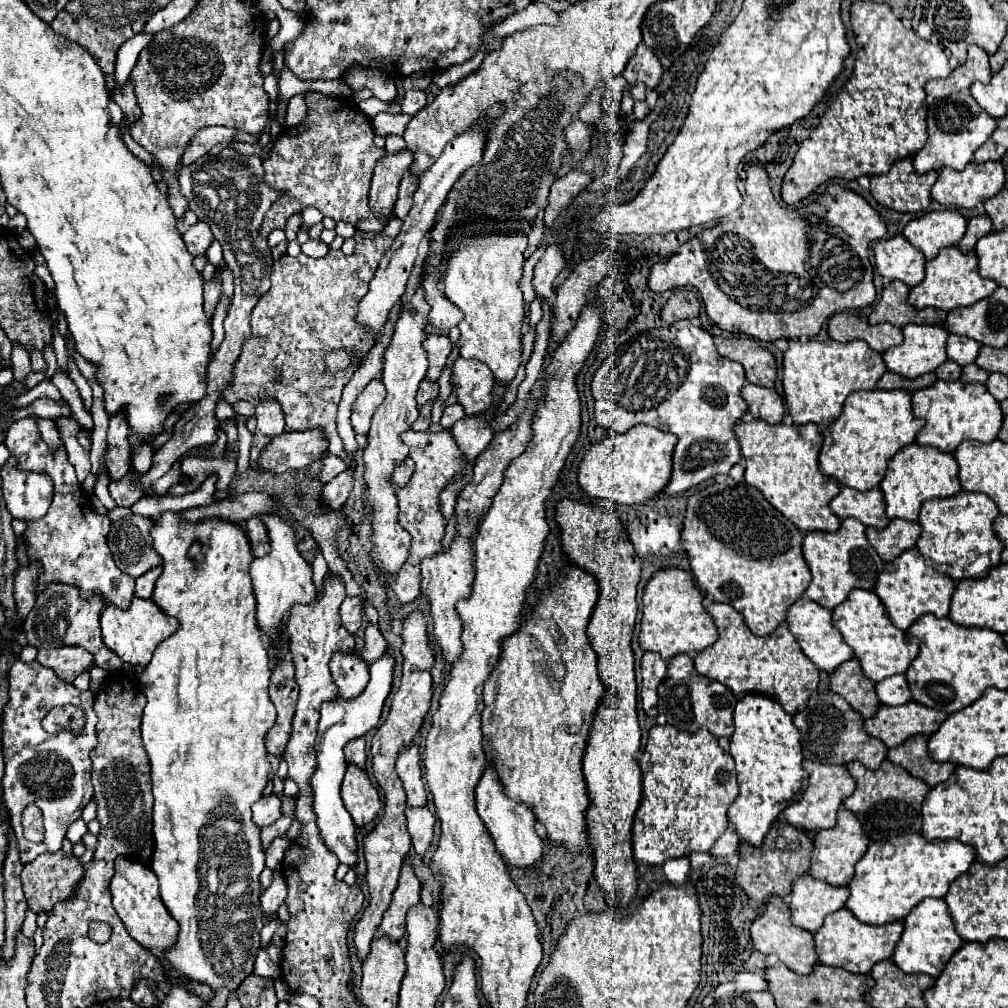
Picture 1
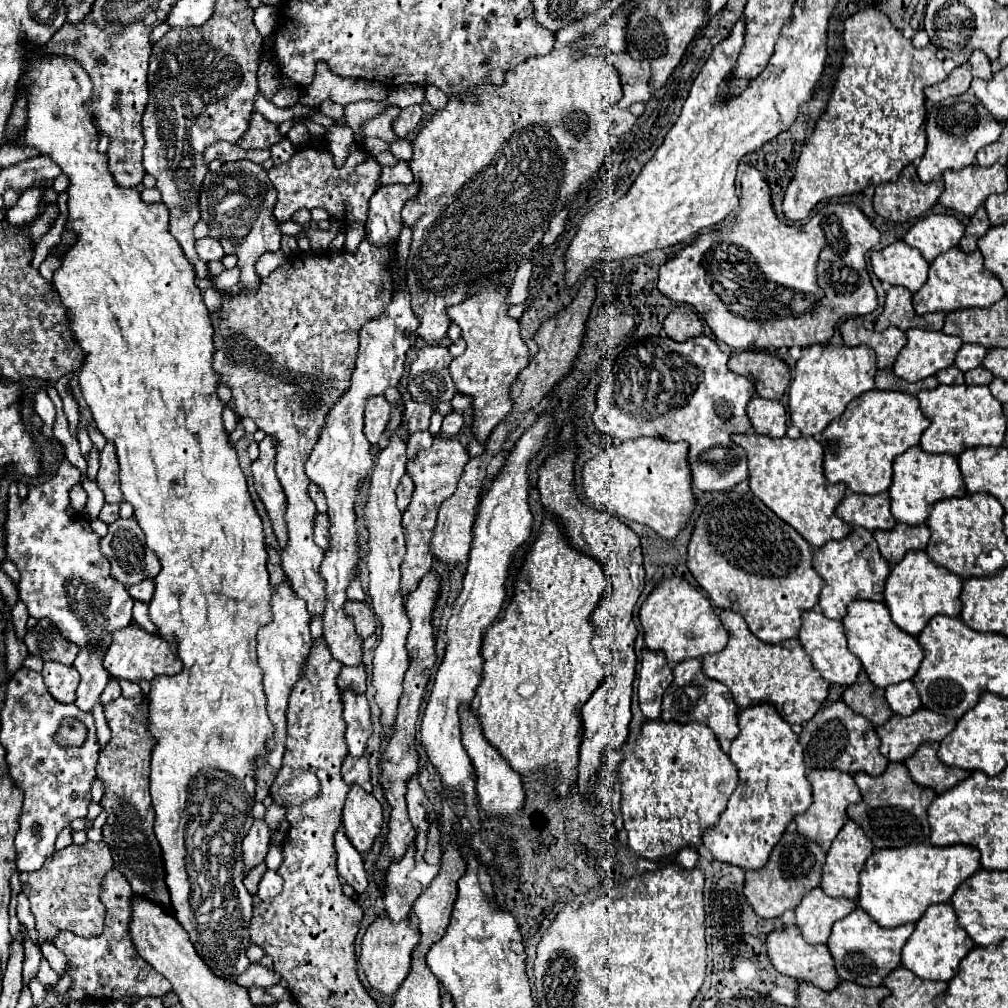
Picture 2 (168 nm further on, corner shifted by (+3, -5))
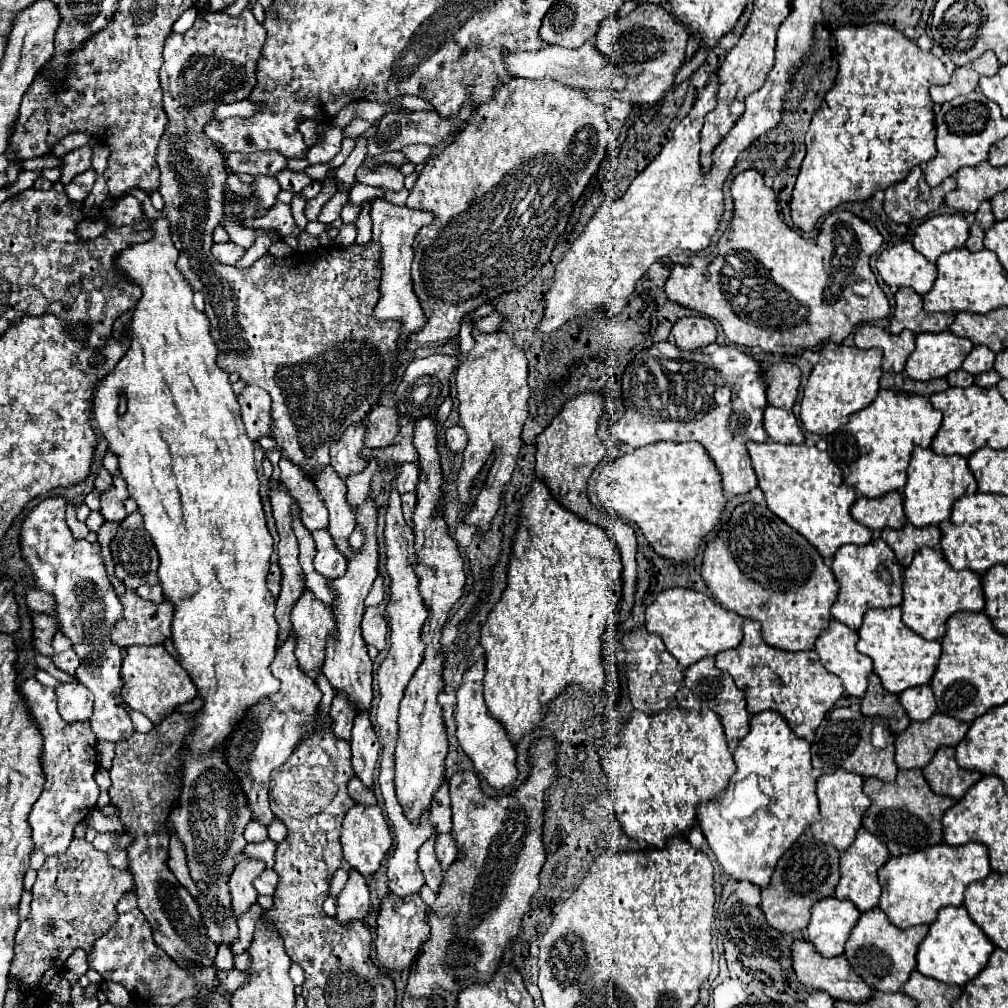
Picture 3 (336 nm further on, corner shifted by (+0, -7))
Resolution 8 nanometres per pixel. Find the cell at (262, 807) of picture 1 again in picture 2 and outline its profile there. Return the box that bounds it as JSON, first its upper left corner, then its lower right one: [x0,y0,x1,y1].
[243,821,269,873]

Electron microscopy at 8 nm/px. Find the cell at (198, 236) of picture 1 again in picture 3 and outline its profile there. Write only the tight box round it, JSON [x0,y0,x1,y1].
[212,241,244,265]

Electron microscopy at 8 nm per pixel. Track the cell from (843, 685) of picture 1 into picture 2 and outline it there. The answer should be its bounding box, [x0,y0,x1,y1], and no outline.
[843,671,893,727]

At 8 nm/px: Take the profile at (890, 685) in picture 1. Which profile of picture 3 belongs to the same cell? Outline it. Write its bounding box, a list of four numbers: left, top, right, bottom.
[898,685,936,721]

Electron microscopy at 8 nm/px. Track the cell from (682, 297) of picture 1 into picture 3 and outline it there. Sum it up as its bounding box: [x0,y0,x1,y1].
[672,317,716,351]

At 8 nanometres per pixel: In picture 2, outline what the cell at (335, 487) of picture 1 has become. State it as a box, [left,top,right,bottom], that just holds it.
[315,513,329,551]

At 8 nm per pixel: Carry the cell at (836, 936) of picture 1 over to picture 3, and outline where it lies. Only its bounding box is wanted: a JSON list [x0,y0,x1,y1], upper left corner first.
[844,907,928,991]

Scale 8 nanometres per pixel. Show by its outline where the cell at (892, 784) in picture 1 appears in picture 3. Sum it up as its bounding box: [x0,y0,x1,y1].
[862,769,956,855]

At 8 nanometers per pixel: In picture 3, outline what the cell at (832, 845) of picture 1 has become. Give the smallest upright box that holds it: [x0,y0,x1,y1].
[834,827,890,913]

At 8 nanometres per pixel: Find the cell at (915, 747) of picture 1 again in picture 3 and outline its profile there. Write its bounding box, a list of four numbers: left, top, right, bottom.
[922,747,982,799]

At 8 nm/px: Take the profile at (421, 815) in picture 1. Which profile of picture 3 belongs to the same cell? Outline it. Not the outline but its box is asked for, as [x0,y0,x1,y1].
[436,833,456,869]

